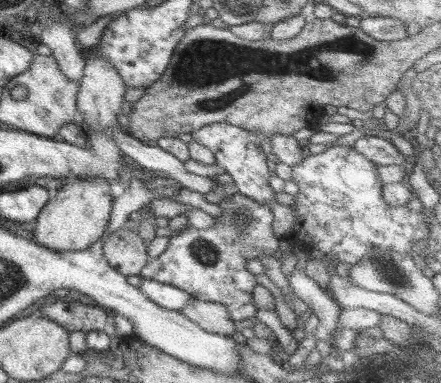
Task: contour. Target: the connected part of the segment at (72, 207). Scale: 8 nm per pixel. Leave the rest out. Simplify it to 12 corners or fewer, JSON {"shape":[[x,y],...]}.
{"shape":[[105,179],[55,185],[33,241],[51,251],[95,243],[113,197]]}

